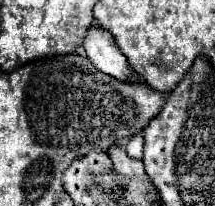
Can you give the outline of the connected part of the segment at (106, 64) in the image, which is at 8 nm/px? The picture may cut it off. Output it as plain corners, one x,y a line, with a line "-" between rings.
91,26
85,34
83,48
87,52
87,58
97,66
97,70
115,76
117,80
131,80
131,76
137,76
133,68
129,66
127,58
117,48
113,36
105,32
101,26

